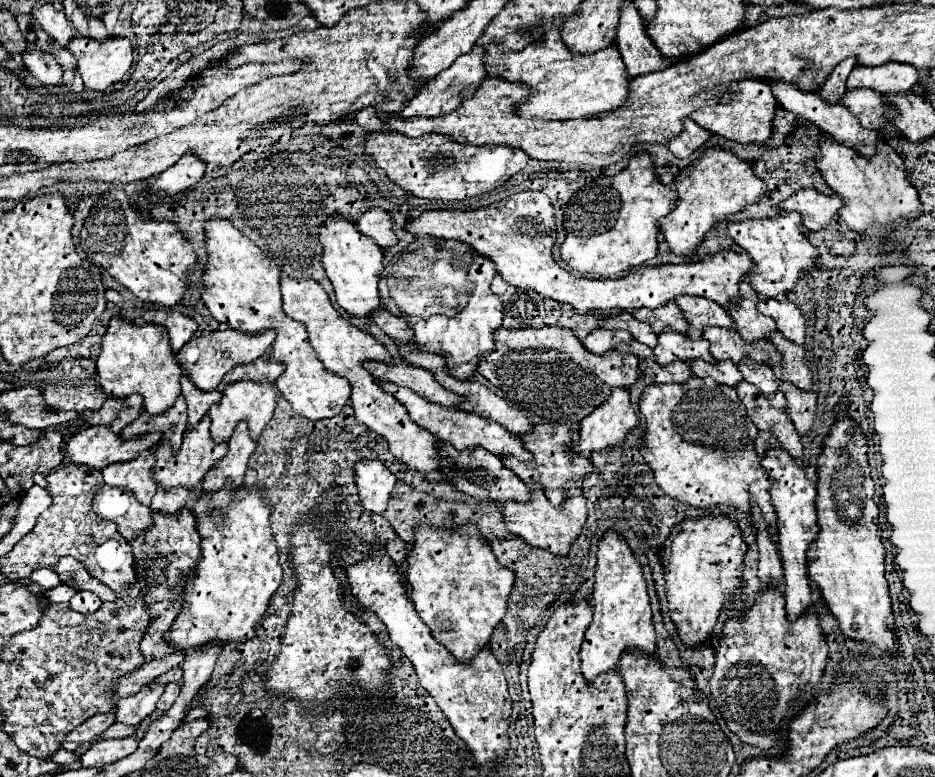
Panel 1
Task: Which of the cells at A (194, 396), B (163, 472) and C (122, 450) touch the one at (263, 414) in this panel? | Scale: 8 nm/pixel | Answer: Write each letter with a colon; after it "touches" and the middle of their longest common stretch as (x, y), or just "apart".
A: touches (217, 400)
B: touches (210, 431)
C: apart

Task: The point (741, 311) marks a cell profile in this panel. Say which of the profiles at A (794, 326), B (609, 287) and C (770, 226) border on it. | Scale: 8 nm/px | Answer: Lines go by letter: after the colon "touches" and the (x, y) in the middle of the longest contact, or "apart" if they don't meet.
A: touches (765, 314)
B: touches (739, 294)
C: touches (752, 287)

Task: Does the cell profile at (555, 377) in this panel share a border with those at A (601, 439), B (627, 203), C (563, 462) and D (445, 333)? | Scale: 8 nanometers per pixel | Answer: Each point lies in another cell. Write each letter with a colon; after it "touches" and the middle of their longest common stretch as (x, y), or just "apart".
A: touches (600, 403)
B: apart
C: touches (564, 424)
D: touches (493, 346)

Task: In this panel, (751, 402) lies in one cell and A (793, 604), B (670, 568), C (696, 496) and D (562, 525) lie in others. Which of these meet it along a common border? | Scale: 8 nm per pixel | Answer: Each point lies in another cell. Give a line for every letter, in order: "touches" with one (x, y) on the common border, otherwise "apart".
A: touches (789, 453)
B: apart
C: touches (745, 410)
D: apart

